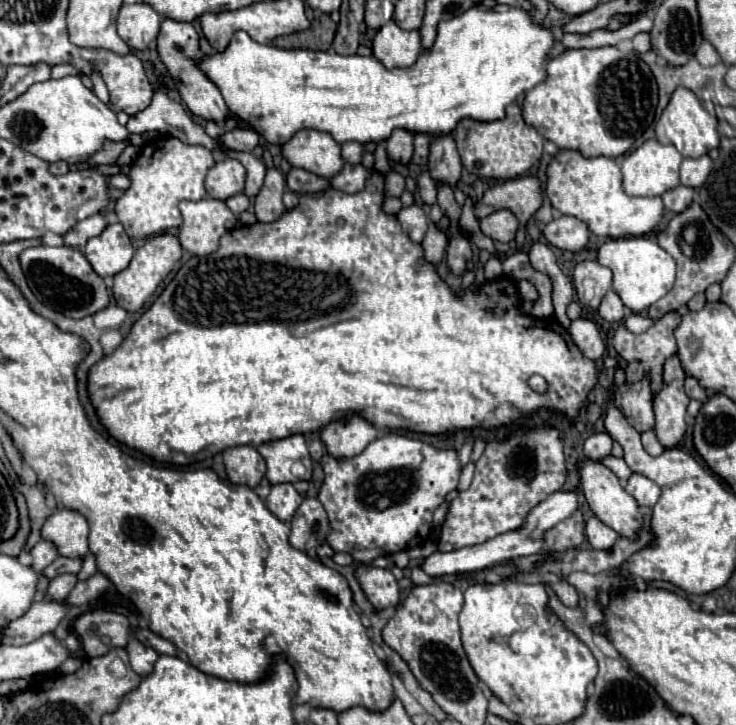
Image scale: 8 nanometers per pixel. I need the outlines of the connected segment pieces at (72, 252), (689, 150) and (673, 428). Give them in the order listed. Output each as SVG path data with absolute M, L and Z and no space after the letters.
M32 246L20 254L20 266L26 274L28 286L34 296L48 308L62 312L70 318L84 318L92 316L98 310L106 308L110 296L106 292L104 280L94 272L86 256L76 248L50 248L50 246Z
M678 88L672 94L666 110L662 112L662 116L656 124L656 140L662 142L662 144L676 146L676 150L684 158L700 158L700 156L708 154L712 148L718 146L720 136L718 136L718 130L716 130L716 118L710 116L702 108L702 104L694 96L694 92L690 92L686 88Z
M678 356L664 362L664 386L654 396L654 432L664 448L672 448L686 432L686 406L690 398L684 394L684 370Z

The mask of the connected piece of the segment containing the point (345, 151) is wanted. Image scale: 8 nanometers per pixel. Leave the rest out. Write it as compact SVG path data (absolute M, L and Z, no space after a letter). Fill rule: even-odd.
M346 142L346 144L342 144L342 158L344 158L346 162L350 162L350 164L360 164L362 154L364 154L362 144L358 144L358 142Z

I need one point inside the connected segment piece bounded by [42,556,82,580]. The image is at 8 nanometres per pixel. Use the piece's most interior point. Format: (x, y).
(61, 565)

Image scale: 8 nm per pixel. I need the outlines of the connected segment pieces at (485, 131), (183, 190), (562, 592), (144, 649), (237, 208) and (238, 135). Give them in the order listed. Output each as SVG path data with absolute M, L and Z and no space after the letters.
M516 104L506 108L506 118L494 122L478 122L472 118L462 118L452 132L462 164L468 172L484 178L518 178L530 170L542 156L544 138L524 122L522 112Z
M172 136L156 138L146 144L132 164L130 188L116 202L116 216L126 234L130 238L148 238L162 230L178 228L182 224L178 210L180 200L202 200L206 196L204 176L212 164L214 154L208 148L190 146Z
M560 580L556 584L550 584L550 588L554 590L554 594L560 598L560 602L564 606L570 606L570 608L576 608L578 606L578 592L572 584L568 584L568 580Z
M130 638L126 652L130 656L130 666L136 674L140 676L148 676L154 670L154 662L158 658L158 652L150 646L144 646L142 642L138 642L136 638Z
M236 194L234 198L228 198L226 204L228 204L228 208L230 208L236 216L240 216L240 214L248 208L250 202L248 202L248 196L246 196L246 194Z
M238 128L238 130L232 130L232 132L226 132L220 136L220 140L232 148L232 150L242 150L242 152L252 152L258 142L260 142L260 136L256 130L252 128Z

